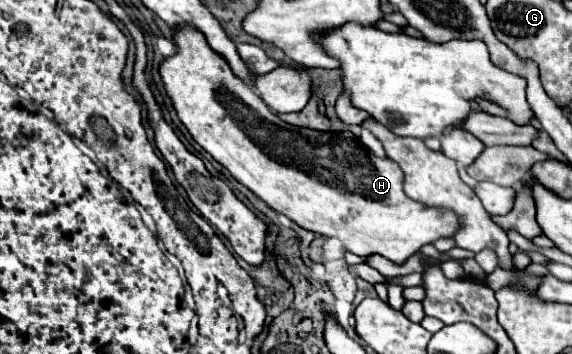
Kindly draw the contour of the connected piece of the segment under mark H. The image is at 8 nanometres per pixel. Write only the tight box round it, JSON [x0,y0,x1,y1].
[160,27,460,265]

